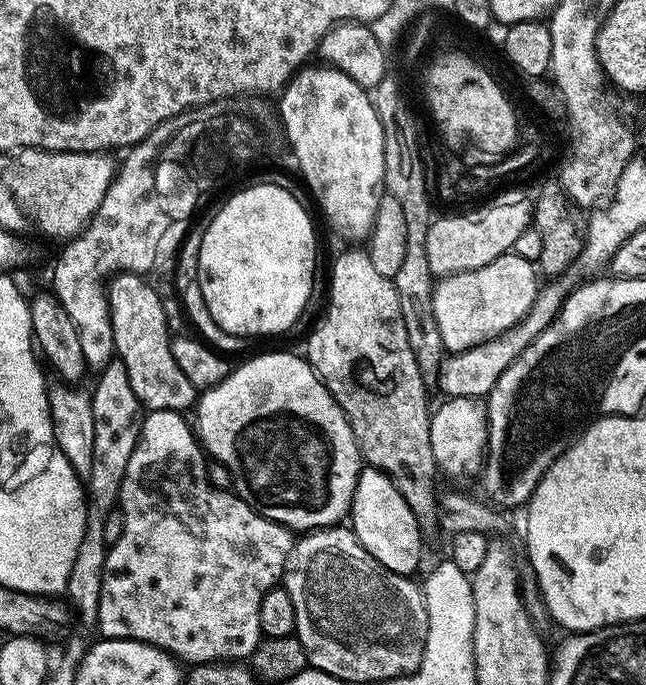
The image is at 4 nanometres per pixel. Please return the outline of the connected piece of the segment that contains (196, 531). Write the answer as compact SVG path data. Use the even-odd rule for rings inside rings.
M170 410L149 411L140 425L140 441L136 444L134 454L130 454L130 462L126 466L126 474L122 478L118 511L124 515L122 538L110 545L102 574L102 594L98 602L98 614L95 623L100 624L101 637L110 640L145 640L171 652L181 661L189 660L189 665L211 664L227 658L248 658L259 646L262 633L258 622L258 610L262 598L268 589L283 577L284 563L290 554L294 536L283 524L267 520L265 516L253 510L248 503L240 499L235 491L216 488L208 480L206 453L194 431L193 425L184 421L184 412Z

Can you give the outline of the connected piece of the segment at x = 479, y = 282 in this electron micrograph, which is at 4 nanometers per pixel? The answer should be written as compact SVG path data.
M509 250L486 266L443 277L435 285L432 301L438 334L442 334L445 349L449 353L466 351L514 328L536 300L536 276L538 272L533 261Z

